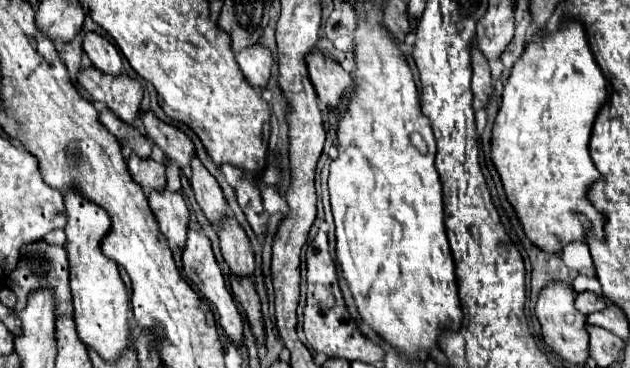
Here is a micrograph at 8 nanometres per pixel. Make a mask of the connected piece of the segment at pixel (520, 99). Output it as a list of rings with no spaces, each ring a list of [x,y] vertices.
[[[563,17],[553,33],[539,31],[533,35],[505,83],[491,135],[491,159],[501,175],[507,199],[523,223],[525,235],[547,253],[559,253],[571,241],[585,241],[589,227],[595,229],[597,237],[603,237],[603,217],[587,197],[589,187],[599,181],[599,171],[589,157],[587,145],[595,117],[607,97],[607,81],[591,53],[583,23],[573,17]]]

